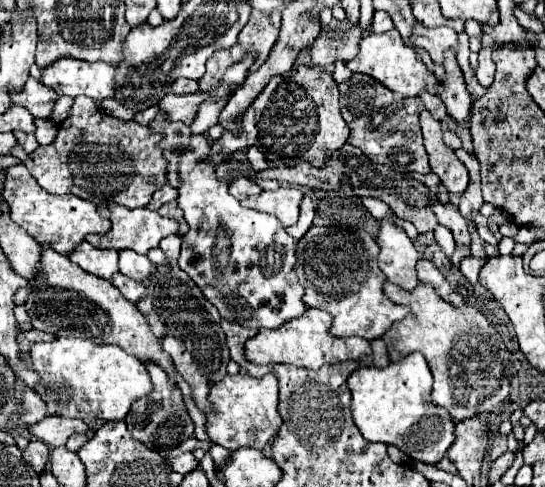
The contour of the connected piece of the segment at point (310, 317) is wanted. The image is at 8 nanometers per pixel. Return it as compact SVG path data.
M308 309L302 317L288 321L282 329L260 329L256 337L246 343L246 359L256 365L270 363L290 363L306 369L320 369L322 365L336 365L342 361L358 361L360 365L372 365L370 341L362 337L338 339L330 335L332 317L322 309Z

